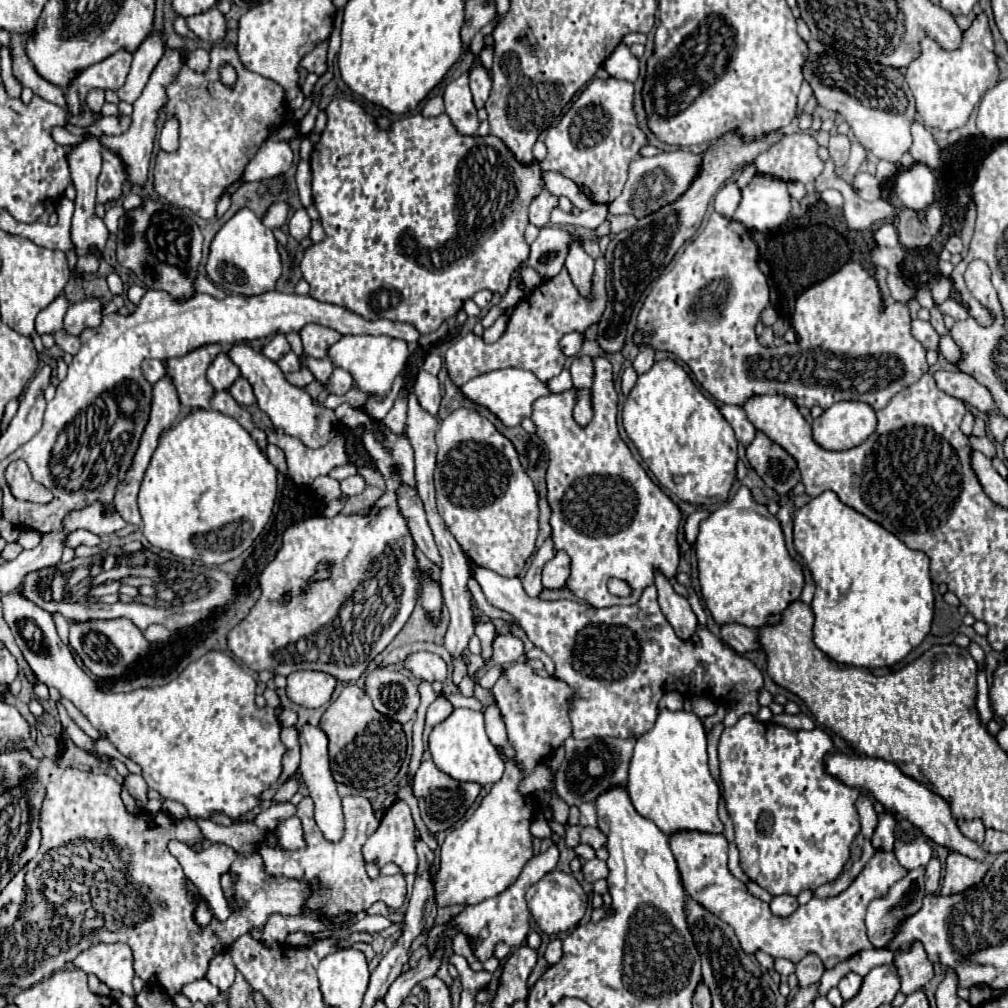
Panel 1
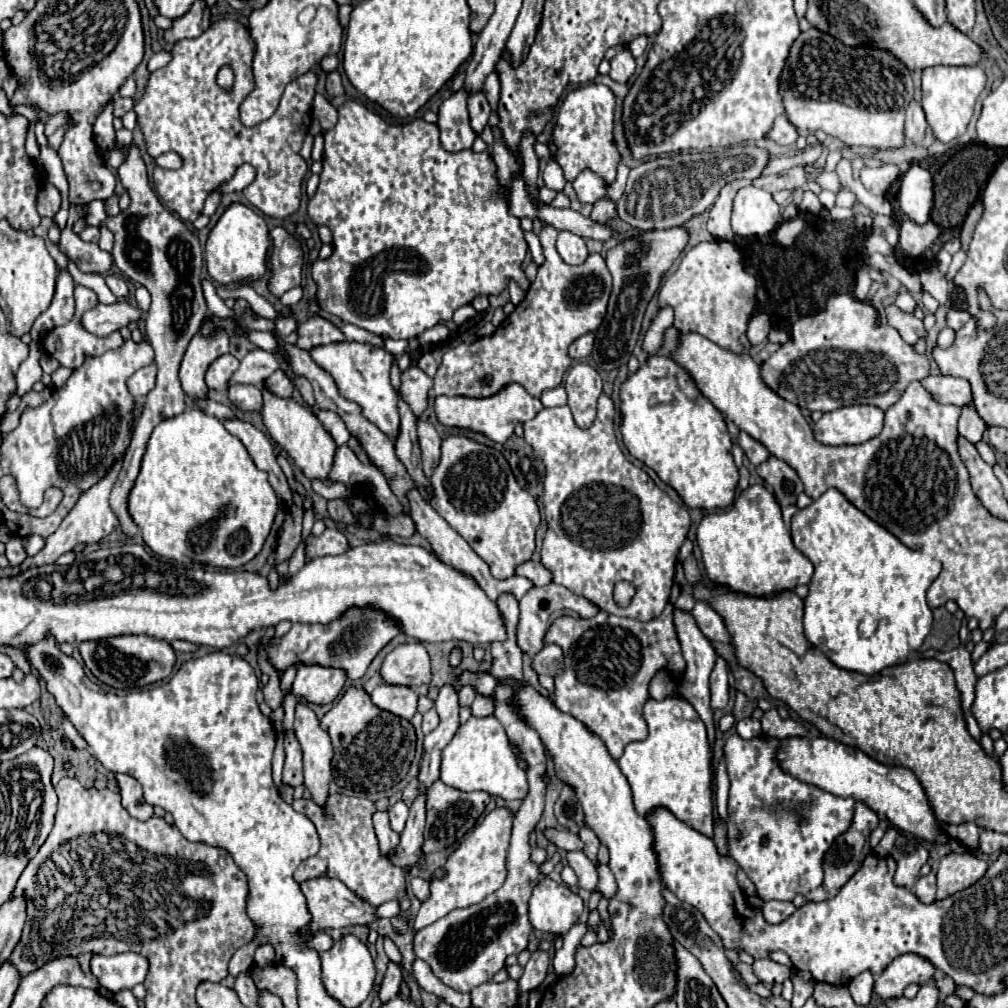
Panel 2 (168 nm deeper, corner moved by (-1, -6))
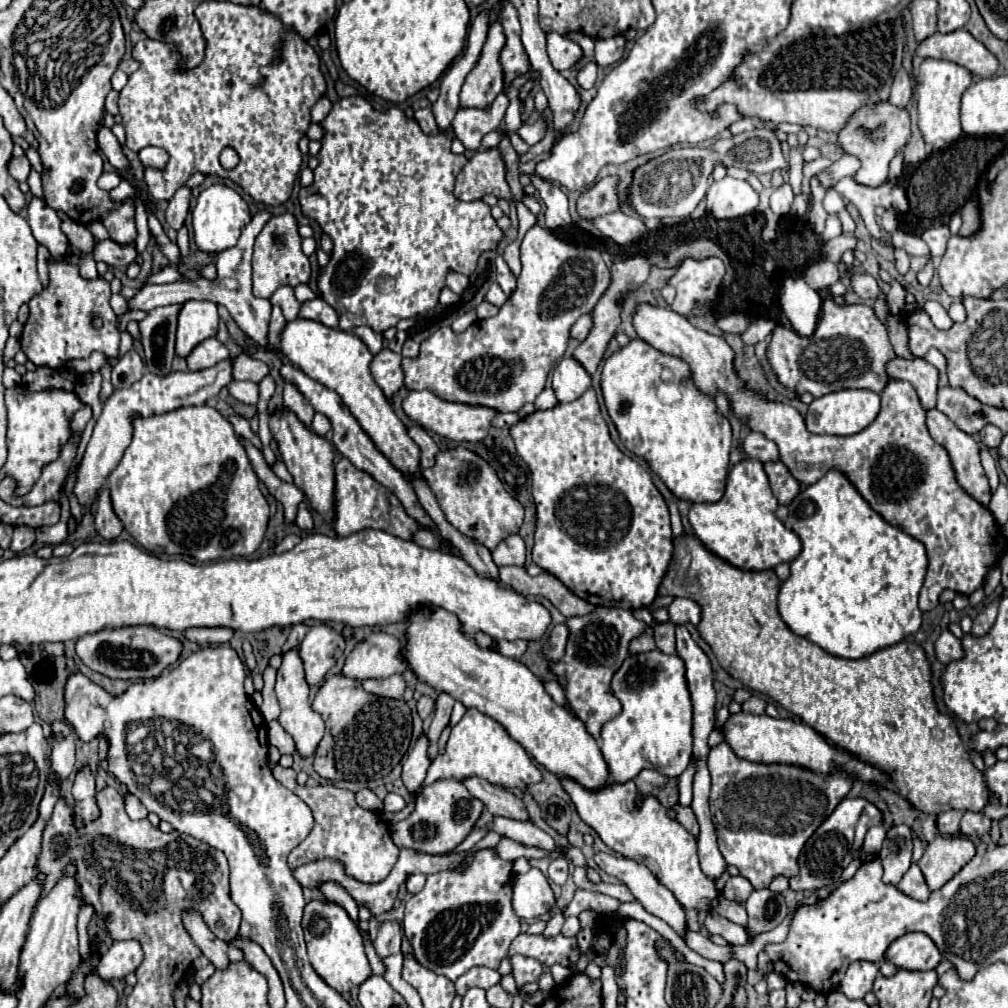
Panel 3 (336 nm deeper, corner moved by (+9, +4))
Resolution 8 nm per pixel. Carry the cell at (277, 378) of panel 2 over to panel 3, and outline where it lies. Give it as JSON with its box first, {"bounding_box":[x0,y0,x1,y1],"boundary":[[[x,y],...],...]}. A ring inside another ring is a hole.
{"bounding_box":[231,354,269,384],"boundary":[[[239,354],[231,358],[231,364],[233,364],[233,380],[251,380],[257,384],[263,376],[269,374],[267,364],[255,360],[249,354]]]}

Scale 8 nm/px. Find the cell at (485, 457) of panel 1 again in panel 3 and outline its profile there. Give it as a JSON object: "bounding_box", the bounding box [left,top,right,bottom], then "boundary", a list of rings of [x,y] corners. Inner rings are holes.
{"bounding_box":[423,448,523,550],"boundary":[[[465,448],[439,452],[435,466],[423,470],[423,476],[433,490],[445,518],[461,534],[477,538],[477,542],[489,546],[489,550],[493,550],[493,546],[497,546],[501,538],[517,532],[523,524],[523,506],[505,492],[501,480],[497,478],[497,474],[493,474],[493,468],[475,452],[469,452]]]}

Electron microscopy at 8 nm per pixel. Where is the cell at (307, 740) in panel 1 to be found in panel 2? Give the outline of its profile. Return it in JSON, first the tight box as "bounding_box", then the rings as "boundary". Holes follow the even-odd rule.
{"bounding_box":[295,704,333,806],"boundary":[[[297,704],[295,712],[295,734],[303,750],[305,768],[305,788],[311,792],[315,804],[325,806],[329,796],[331,758],[333,748],[325,730],[321,730],[315,712],[307,704]]]}

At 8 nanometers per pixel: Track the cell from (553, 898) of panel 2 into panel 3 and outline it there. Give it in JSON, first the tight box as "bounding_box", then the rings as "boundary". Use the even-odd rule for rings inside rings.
{"bounding_box":[513,868,555,920],"boundary":[[[539,868],[513,878],[513,910],[521,920],[535,920],[555,906],[553,890]]]}

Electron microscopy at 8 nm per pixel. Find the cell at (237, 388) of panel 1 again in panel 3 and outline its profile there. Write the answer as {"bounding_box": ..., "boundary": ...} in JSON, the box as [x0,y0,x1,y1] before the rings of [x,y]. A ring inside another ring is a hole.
{"bounding_box":[229,382,259,404],"boundary":[[[231,382],[229,392],[243,404],[257,404],[259,400],[259,390],[253,382]]]}

